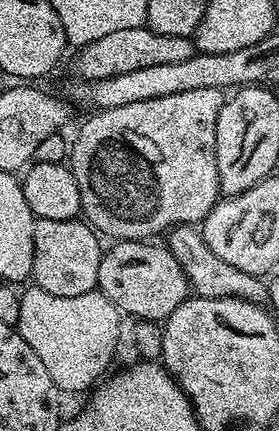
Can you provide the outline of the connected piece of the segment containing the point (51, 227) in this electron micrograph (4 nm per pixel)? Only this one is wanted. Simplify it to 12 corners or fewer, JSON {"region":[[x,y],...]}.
{"region":[[36,219],[31,281],[50,296],[97,289],[101,235]]}

